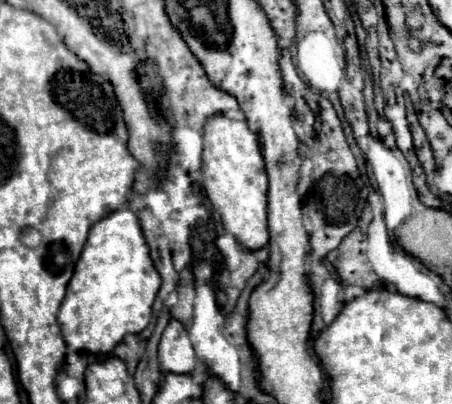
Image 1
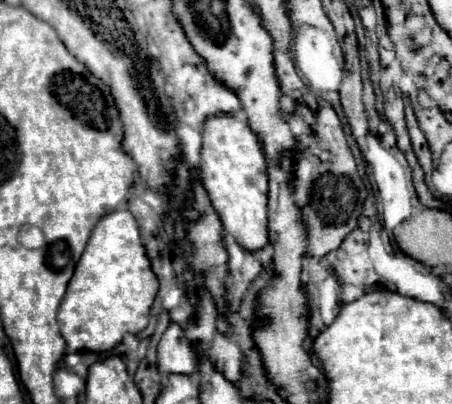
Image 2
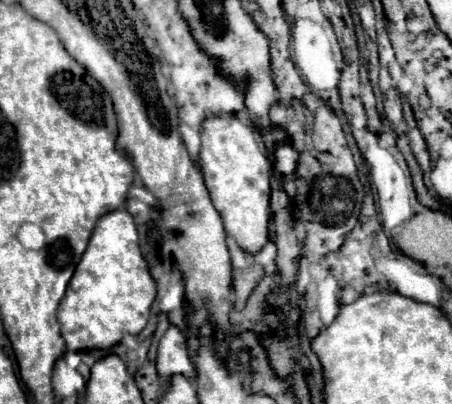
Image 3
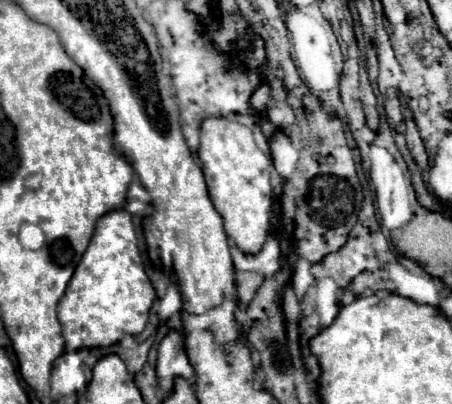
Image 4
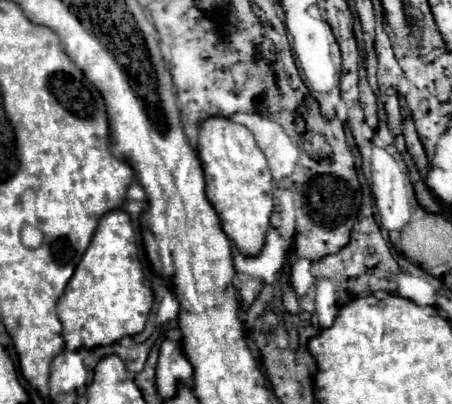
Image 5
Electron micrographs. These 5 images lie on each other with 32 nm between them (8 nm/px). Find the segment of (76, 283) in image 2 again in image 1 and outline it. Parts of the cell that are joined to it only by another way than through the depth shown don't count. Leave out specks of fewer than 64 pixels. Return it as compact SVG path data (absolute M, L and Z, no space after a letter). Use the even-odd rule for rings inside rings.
M116 210L98 220L58 310L58 324L68 350L104 354L112 352L124 334L142 332L150 322L158 288L160 276L150 260L138 218L130 210Z

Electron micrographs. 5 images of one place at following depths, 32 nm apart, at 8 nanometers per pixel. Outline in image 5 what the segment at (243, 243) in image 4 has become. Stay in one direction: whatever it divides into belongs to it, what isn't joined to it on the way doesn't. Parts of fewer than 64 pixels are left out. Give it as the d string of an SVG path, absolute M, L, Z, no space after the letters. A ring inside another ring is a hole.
M206 118L200 124L198 158L206 176L206 196L220 218L224 234L238 252L258 256L274 210L274 184L266 156L258 148L254 134L228 118Z

